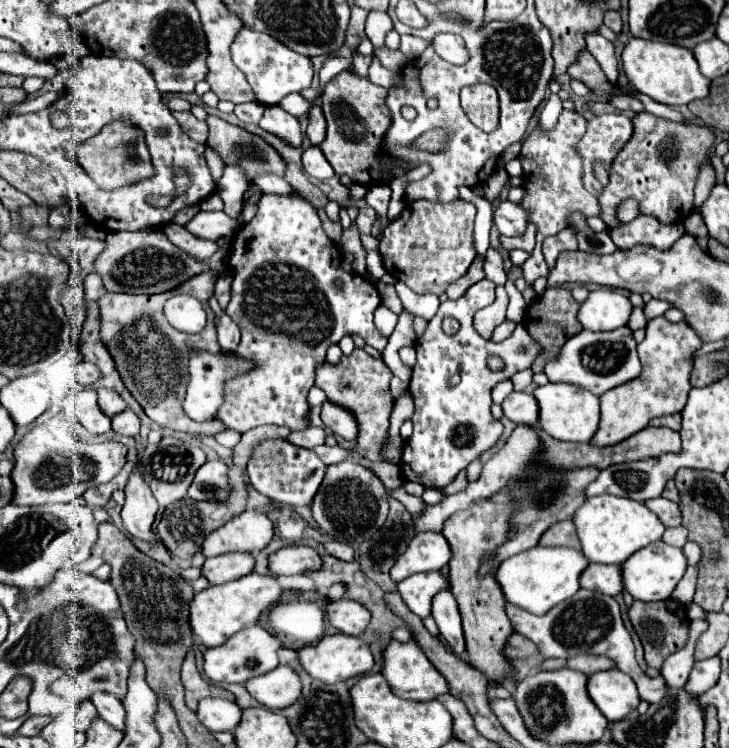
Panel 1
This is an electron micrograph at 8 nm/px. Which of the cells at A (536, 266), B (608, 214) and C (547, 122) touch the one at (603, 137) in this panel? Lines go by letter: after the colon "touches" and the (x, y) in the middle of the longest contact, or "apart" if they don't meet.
A: touches (582, 163)
B: touches (625, 143)
C: apart

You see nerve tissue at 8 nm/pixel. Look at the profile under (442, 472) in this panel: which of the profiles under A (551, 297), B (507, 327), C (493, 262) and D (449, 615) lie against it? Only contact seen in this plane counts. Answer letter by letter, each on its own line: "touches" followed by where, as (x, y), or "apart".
A: touches (535, 340)
B: touches (507, 337)
C: touches (491, 281)
D: apart

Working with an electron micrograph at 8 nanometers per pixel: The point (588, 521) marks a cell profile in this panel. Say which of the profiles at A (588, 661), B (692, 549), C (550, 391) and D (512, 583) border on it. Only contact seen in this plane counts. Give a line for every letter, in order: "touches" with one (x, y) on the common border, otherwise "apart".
A: apart
B: apart
C: apart
D: touches (585, 556)

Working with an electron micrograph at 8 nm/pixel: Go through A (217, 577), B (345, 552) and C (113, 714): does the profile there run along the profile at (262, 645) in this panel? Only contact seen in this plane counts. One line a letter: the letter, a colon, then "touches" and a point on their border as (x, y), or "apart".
A: apart
B: apart
C: apart

